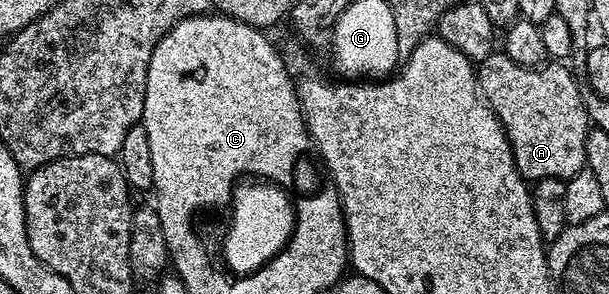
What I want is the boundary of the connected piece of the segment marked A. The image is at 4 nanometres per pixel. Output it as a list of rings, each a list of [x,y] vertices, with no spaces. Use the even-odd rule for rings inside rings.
[[[497,49],[494,50],[492,55],[480,60],[479,66],[476,68],[476,73],[477,85],[481,89],[481,97],[489,104],[489,108],[497,114],[497,120],[500,121],[501,127],[504,129],[505,135],[509,139],[509,144],[513,150],[513,156],[515,157],[517,172],[521,175],[522,179],[526,181],[536,181],[538,179],[546,179],[547,177],[555,177],[556,179],[567,180],[575,173],[586,170],[587,164],[585,161],[585,154],[587,153],[587,137],[591,130],[591,120],[585,108],[583,87],[577,84],[576,77],[565,68],[565,65],[557,61],[549,61],[539,67],[524,67],[515,61],[511,61],[511,57],[507,57],[504,50]]]

